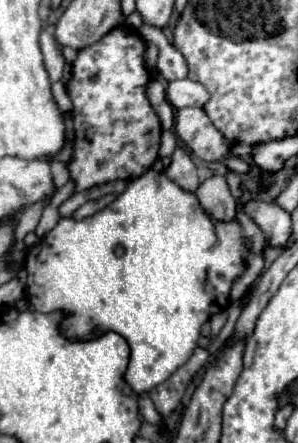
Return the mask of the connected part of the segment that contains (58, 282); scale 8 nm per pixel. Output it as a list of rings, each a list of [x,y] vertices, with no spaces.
[[[147,170],[95,216],[87,220],[61,218],[49,238],[43,236],[37,248],[29,248],[25,260],[27,300],[37,312],[61,312],[61,334],[69,340],[91,340],[105,332],[123,336],[131,348],[125,382],[133,392],[143,394],[165,382],[191,358],[201,326],[211,312],[227,308],[231,286],[245,272],[247,254],[249,248],[237,218],[231,222],[211,218],[193,192],[179,188],[161,172]]]

